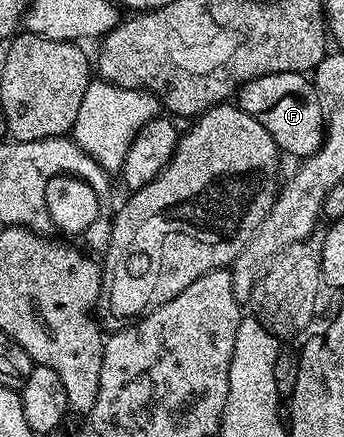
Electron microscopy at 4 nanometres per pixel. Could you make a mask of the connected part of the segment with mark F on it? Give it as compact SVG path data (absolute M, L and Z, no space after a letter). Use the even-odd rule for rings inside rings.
M284 71L255 77L241 86L235 96L235 103L248 115L255 117L255 121L259 121L267 133L271 133L286 156L298 155L298 160L304 161L321 148L325 139L325 110L308 74Z

